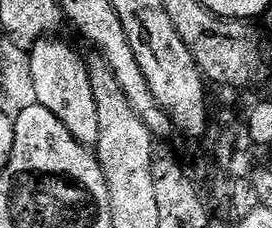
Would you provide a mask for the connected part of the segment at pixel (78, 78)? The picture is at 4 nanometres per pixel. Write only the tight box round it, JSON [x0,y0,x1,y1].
[29,40,99,147]

